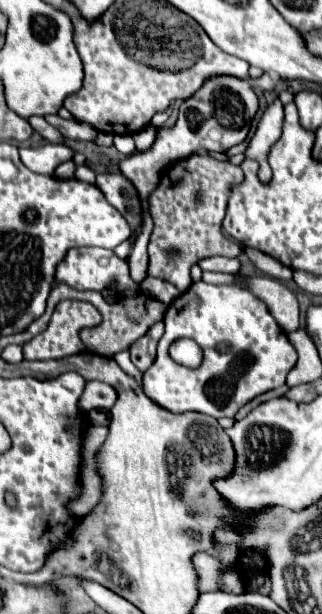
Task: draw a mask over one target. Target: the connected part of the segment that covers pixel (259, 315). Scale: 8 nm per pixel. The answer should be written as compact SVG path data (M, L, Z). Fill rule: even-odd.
M194 282L178 300L174 300L164 316L166 332L158 342L158 354L154 364L144 372L144 392L160 406L170 412L202 412L214 418L234 418L238 408L256 398L262 392L274 390L274 386L282 386L286 382L286 374L296 364L296 350L288 342L282 328L270 316L264 302L260 302L254 294L244 290L242 284L234 286L214 286L206 282ZM178 338L194 338L204 350L204 362L196 370L188 370L176 364L168 356L168 346Z

